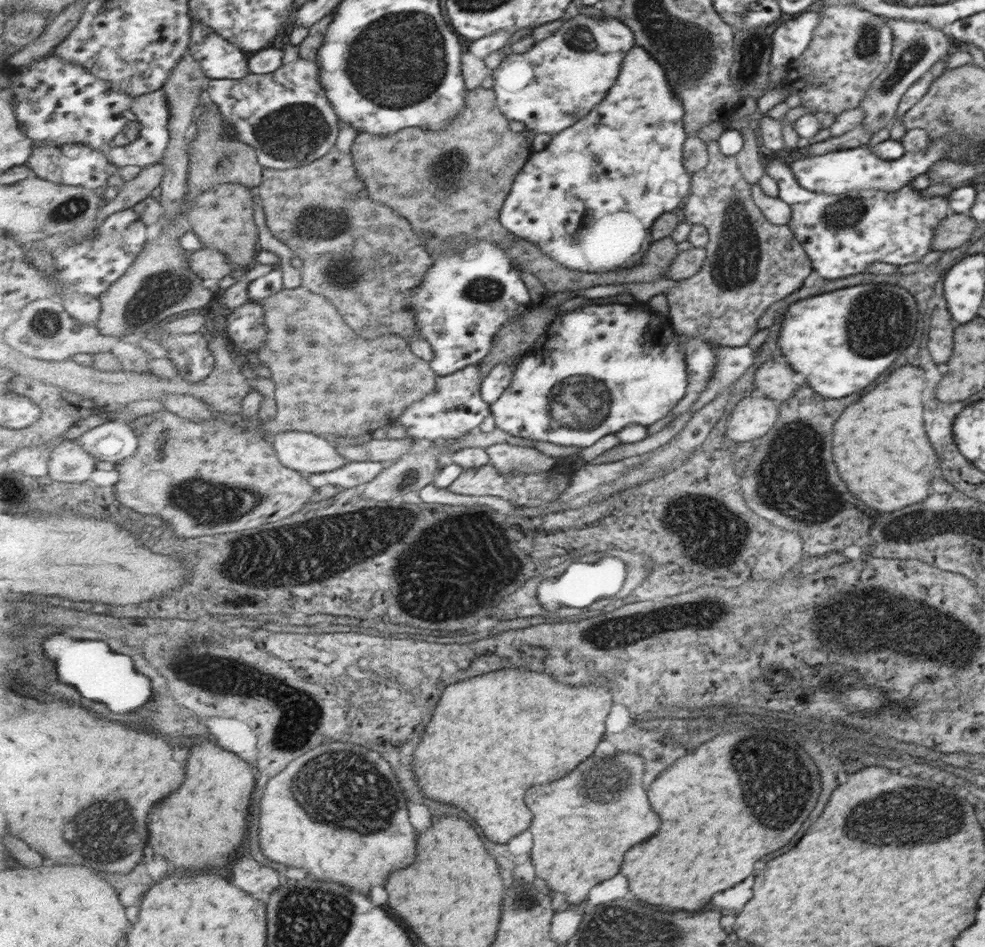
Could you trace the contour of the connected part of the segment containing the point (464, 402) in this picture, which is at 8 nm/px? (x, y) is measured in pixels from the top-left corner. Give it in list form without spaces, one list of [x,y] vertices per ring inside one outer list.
[[[471,365],[447,376],[438,376],[438,389],[421,401],[407,407],[400,418],[406,432],[416,440],[460,439],[464,434],[477,429],[481,422],[492,414],[492,405],[482,397],[481,366]]]

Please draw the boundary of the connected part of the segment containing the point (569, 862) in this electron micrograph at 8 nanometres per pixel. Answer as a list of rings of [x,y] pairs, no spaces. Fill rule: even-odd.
[[[617,752],[609,759],[595,758],[593,754],[561,782],[533,786],[527,804],[535,812],[531,832],[535,834],[533,864],[537,874],[545,878],[555,892],[571,892],[567,898],[573,904],[581,904],[587,898],[585,892],[589,892],[593,884],[617,876],[625,852],[655,836],[659,828],[659,818],[651,810],[645,784],[647,762],[643,762],[641,756]],[[603,820],[607,820],[607,828],[603,828]]]

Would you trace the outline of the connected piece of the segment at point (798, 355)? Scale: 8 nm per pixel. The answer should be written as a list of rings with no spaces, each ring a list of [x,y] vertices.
[[[867,283],[792,302],[782,312],[776,339],[780,360],[803,374],[805,384],[823,398],[853,394],[871,384],[909,346],[917,318],[914,299],[913,290],[897,284]]]

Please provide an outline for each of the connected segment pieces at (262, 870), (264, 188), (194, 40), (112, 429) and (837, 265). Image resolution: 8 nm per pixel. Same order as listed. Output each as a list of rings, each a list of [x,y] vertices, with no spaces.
[[[249,854],[239,856],[233,868],[233,876],[235,876],[235,884],[241,890],[247,890],[249,894],[255,894],[255,896],[265,894],[265,892],[273,894],[281,886],[279,872],[273,868],[261,866]]]
[[[334,148],[333,152],[326,154],[325,157],[321,157],[318,161],[312,162],[311,165],[302,166],[299,168],[292,168],[291,170],[275,170],[274,168],[263,168],[263,182],[259,184],[258,187],[258,196],[261,199],[261,206],[264,214],[264,222],[267,229],[271,232],[272,237],[277,244],[285,244],[290,247],[290,250],[294,253],[294,256],[297,256],[301,259],[305,264],[303,265],[303,282],[305,282],[305,287],[310,288],[311,290],[316,290],[319,294],[327,294],[327,298],[331,298],[331,302],[335,302],[337,306],[339,306],[340,313],[343,312],[343,317],[349,326],[355,326],[355,332],[357,334],[367,334],[367,338],[379,338],[379,335],[386,334],[396,334],[402,335],[404,339],[415,338],[418,334],[421,336],[422,330],[418,325],[418,314],[415,314],[414,306],[411,304],[411,301],[414,301],[414,292],[415,289],[418,289],[419,286],[423,284],[423,279],[427,276],[427,273],[430,272],[431,266],[435,264],[436,255],[427,247],[426,240],[419,240],[420,234],[416,232],[416,228],[414,224],[410,224],[408,222],[408,218],[404,216],[400,210],[393,209],[392,206],[384,205],[382,202],[375,202],[374,198],[371,198],[371,195],[368,193],[366,189],[366,182],[363,182],[363,178],[359,176],[358,167],[355,166],[355,157],[352,153],[344,153],[341,149]]]
[[[193,23],[190,51],[211,79],[238,79],[250,72],[246,53],[203,23]]]
[[[113,421],[96,426],[77,440],[97,461],[120,463],[139,450],[139,439],[129,423]]]
[[[773,159],[769,162],[763,164],[762,171],[767,176],[770,176],[775,180],[778,188],[778,198],[785,201],[791,209],[790,219],[788,220],[787,226],[791,227],[791,230],[794,231],[795,238],[801,243],[801,246],[805,249],[805,254],[807,258],[810,258],[813,262],[813,267],[816,270],[817,274],[820,277],[829,278],[829,280],[835,280],[838,278],[843,278],[844,276],[851,276],[859,273],[866,273],[866,268],[872,262],[884,262],[889,265],[903,265],[909,264],[910,262],[919,262],[923,261],[923,256],[928,253],[930,248],[928,244],[931,242],[931,237],[933,234],[933,229],[935,225],[947,215],[951,214],[949,207],[949,198],[946,196],[939,195],[933,197],[921,197],[919,192],[921,190],[912,189],[911,180],[902,189],[896,190],[895,192],[882,192],[881,190],[875,190],[874,188],[868,188],[867,190],[850,190],[849,192],[844,192],[843,194],[819,194],[814,191],[809,191],[805,187],[799,186],[797,179],[794,177],[794,174],[791,172],[790,166],[783,163],[781,160]]]

